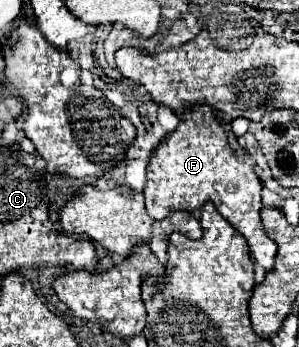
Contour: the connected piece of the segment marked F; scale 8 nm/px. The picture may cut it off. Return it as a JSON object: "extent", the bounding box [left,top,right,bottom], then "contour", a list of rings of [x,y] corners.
{"extent":[143,113,277,271],"contour":[[[193,113],[183,119],[179,129],[167,135],[167,139],[153,151],[153,161],[147,165],[143,195],[149,217],[155,217],[157,221],[165,219],[173,211],[193,213],[211,201],[217,211],[247,239],[255,263],[265,271],[273,269],[277,245],[265,235],[261,225],[261,181],[255,175],[251,161],[243,159],[243,151],[235,135],[229,145],[227,131],[221,127],[215,113]]]}

